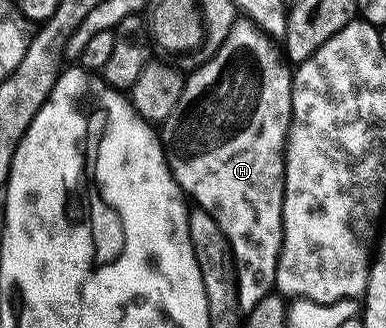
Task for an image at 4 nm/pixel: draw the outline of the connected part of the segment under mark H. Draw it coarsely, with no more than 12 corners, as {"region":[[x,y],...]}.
{"region":[[236,21],[161,124],[225,232],[239,308],[275,290],[293,70]]}

